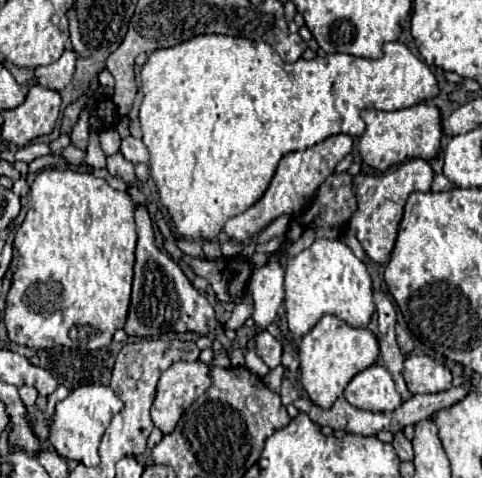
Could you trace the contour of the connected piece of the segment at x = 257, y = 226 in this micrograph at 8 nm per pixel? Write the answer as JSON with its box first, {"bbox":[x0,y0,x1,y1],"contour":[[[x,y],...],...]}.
{"bbox":[225,134,353,242],"contour":[[[335,134],[335,136],[329,136],[325,138],[323,142],[307,148],[307,150],[301,150],[301,152],[289,152],[281,158],[279,162],[279,168],[267,188],[267,192],[263,194],[261,200],[257,200],[249,210],[245,210],[243,214],[239,216],[233,216],[227,220],[225,224],[225,234],[231,238],[231,240],[237,240],[237,242],[247,242],[249,238],[253,238],[255,234],[259,234],[271,220],[279,218],[281,214],[295,214],[299,212],[303,206],[305,206],[305,200],[311,198],[311,194],[317,192],[317,188],[321,186],[321,182],[333,174],[337,162],[341,162],[353,148],[353,138],[349,134]]]}

